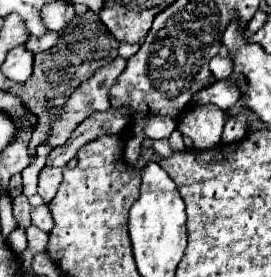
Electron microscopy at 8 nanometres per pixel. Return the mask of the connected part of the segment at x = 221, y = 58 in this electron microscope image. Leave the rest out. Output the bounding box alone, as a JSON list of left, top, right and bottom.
[209,48,231,80]

